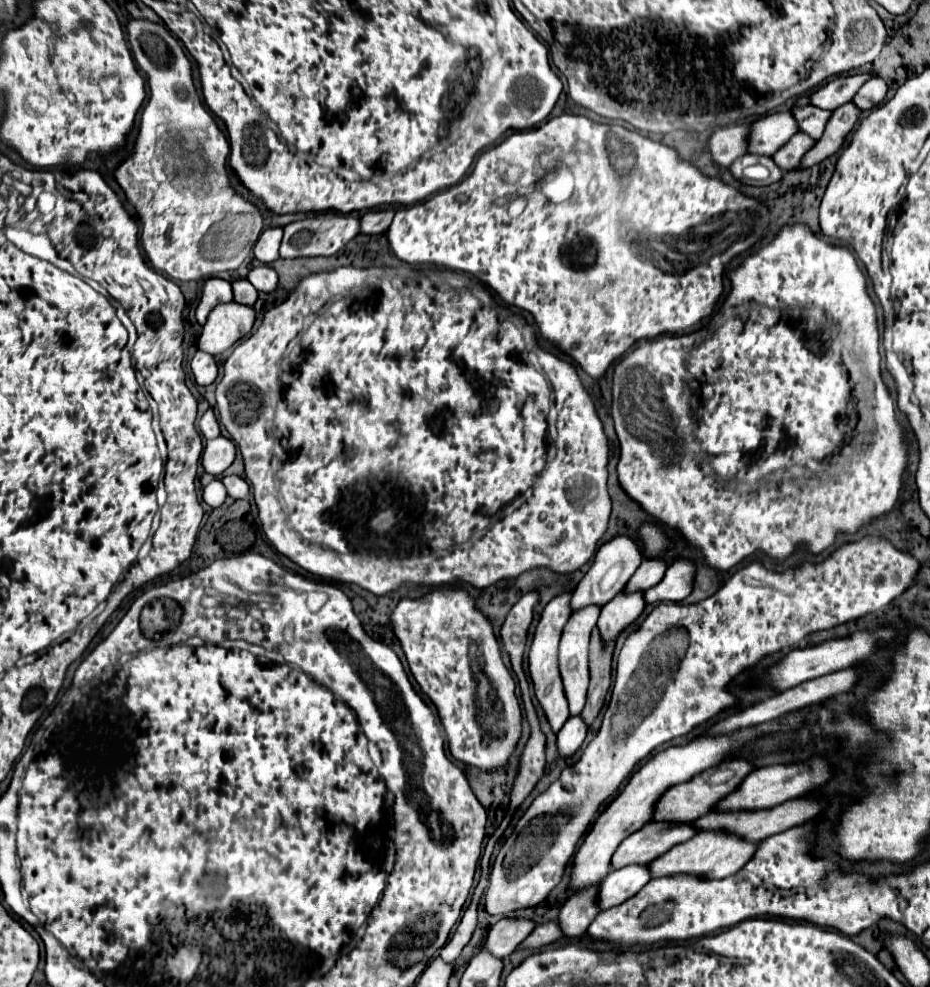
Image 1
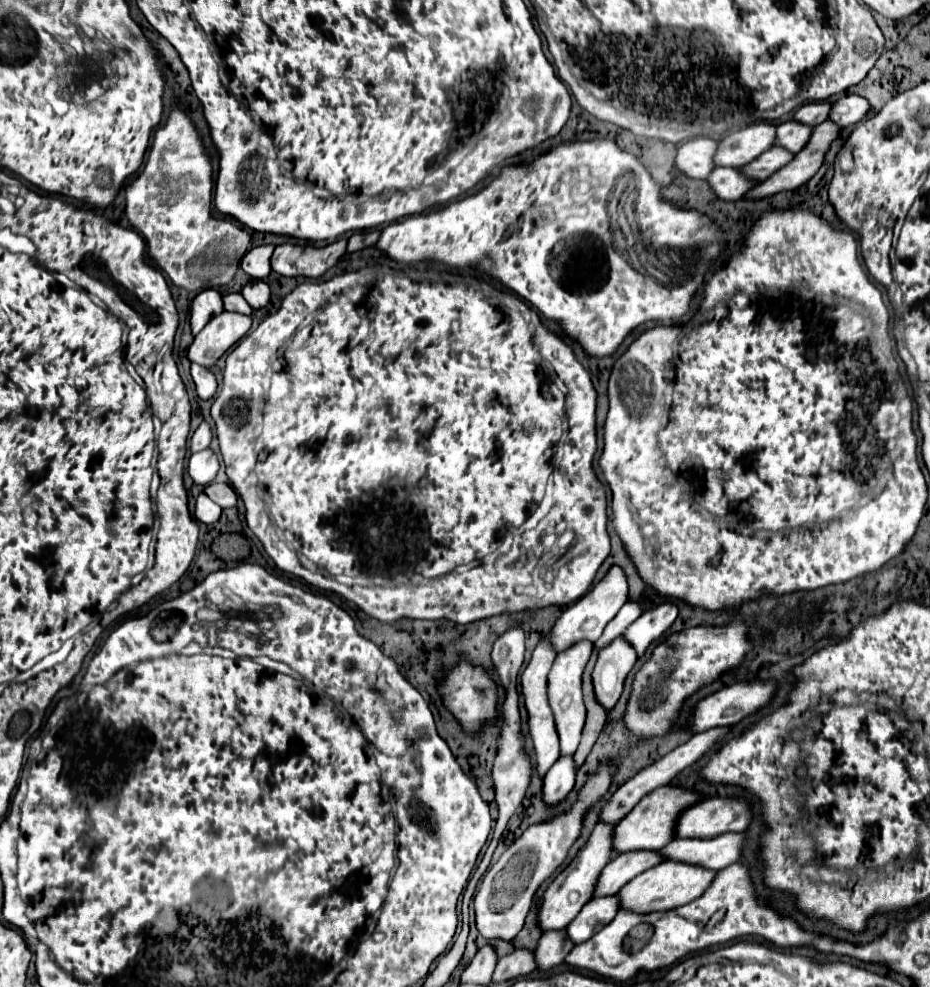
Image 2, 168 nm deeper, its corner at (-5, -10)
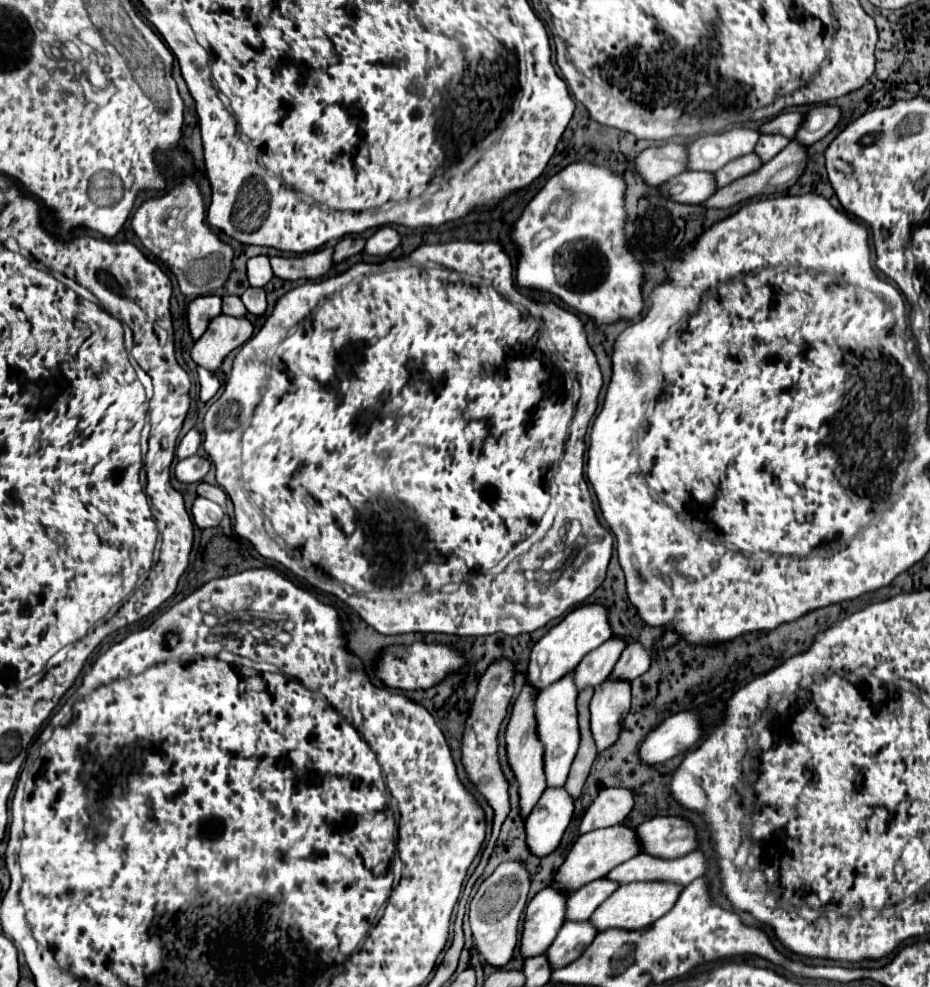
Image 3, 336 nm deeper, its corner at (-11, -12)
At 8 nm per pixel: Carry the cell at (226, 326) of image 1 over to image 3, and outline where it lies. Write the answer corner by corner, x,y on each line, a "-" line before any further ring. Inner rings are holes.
218,315
210,321
206,333
194,343
192,359
204,369
216,371
224,357
242,347
252,337
252,323
246,317

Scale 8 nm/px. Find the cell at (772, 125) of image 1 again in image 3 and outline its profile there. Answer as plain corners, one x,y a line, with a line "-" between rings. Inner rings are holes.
738,127
720,135
704,135
688,145
690,171
718,171
726,163
754,151
760,133
754,129

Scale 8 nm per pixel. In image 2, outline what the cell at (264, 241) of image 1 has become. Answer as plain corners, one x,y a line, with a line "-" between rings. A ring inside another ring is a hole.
262,245
262,247
250,249
240,261
242,271
246,275
250,275
252,279
264,279
270,273
270,255
272,255
272,251
274,251
272,245

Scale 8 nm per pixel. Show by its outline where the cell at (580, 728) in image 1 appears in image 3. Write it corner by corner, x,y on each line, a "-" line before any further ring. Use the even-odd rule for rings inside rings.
548,787
526,819
526,843
538,857
552,853
574,813
574,799
564,787

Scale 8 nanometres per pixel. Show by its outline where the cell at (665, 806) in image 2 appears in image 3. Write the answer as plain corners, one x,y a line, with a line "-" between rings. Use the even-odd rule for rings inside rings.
614,825
614,827
596,829
592,833
580,835
580,839
570,849
566,861
562,863
562,867
554,875
554,885
564,889
566,893
572,893
582,885
608,875
614,867
618,867
620,863
632,859
638,853
640,853
640,837
638,837
636,829
626,827
626,825

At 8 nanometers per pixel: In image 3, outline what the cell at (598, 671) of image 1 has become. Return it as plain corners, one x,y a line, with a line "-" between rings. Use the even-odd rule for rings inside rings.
586,687
584,691
580,691
578,695
578,715
580,715
580,749
578,749
578,755
572,763
572,769
570,769
570,775
568,775
568,781
566,781
566,791
570,795
574,795
574,799
578,799
580,791
582,791
582,785
590,773
590,767
596,759
596,741
592,737
592,731
590,731
590,711
588,711
588,705
590,705
590,699
592,699
592,687

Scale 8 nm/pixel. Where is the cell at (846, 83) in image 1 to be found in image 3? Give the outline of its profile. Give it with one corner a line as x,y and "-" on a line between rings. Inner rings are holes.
784,113
774,117
770,123
762,125
760,133
780,133
780,135
786,135
788,139
794,139
802,121
804,121
802,113

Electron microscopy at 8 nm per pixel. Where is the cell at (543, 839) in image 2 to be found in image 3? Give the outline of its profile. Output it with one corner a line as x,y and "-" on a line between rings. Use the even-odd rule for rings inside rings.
504,861
496,867
496,871
480,885
478,893
470,901
470,925
472,925
472,939
476,943
478,953
484,957
488,965
504,967
518,945
520,937
520,923
526,909
526,897
530,891
530,873
526,865
516,861

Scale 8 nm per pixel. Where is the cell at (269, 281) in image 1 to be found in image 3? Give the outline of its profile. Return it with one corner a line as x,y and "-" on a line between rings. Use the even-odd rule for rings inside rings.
250,287
242,295
242,303
252,315
262,315
266,311
266,293
260,287

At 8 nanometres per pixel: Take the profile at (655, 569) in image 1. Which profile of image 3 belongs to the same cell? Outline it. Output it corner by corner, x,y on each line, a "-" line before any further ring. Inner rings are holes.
610,637
608,641
604,641
604,645
588,653
576,667
574,679
578,689
582,691
584,687
596,687
600,681
604,681
612,673
616,659
620,659
624,647
626,647
624,639

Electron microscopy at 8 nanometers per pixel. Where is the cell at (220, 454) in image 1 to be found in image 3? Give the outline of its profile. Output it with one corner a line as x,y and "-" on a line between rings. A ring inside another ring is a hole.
192,455
178,461
174,473
182,483
200,483
208,471
210,471
210,461
206,457

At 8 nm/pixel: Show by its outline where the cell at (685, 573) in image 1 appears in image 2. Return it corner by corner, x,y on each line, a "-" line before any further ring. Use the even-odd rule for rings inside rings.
670,601
642,613
624,633
624,639
628,645
634,647
634,651
638,653
638,657
642,657
646,653
646,649
658,639
662,637
670,625
674,623
678,615
678,607

